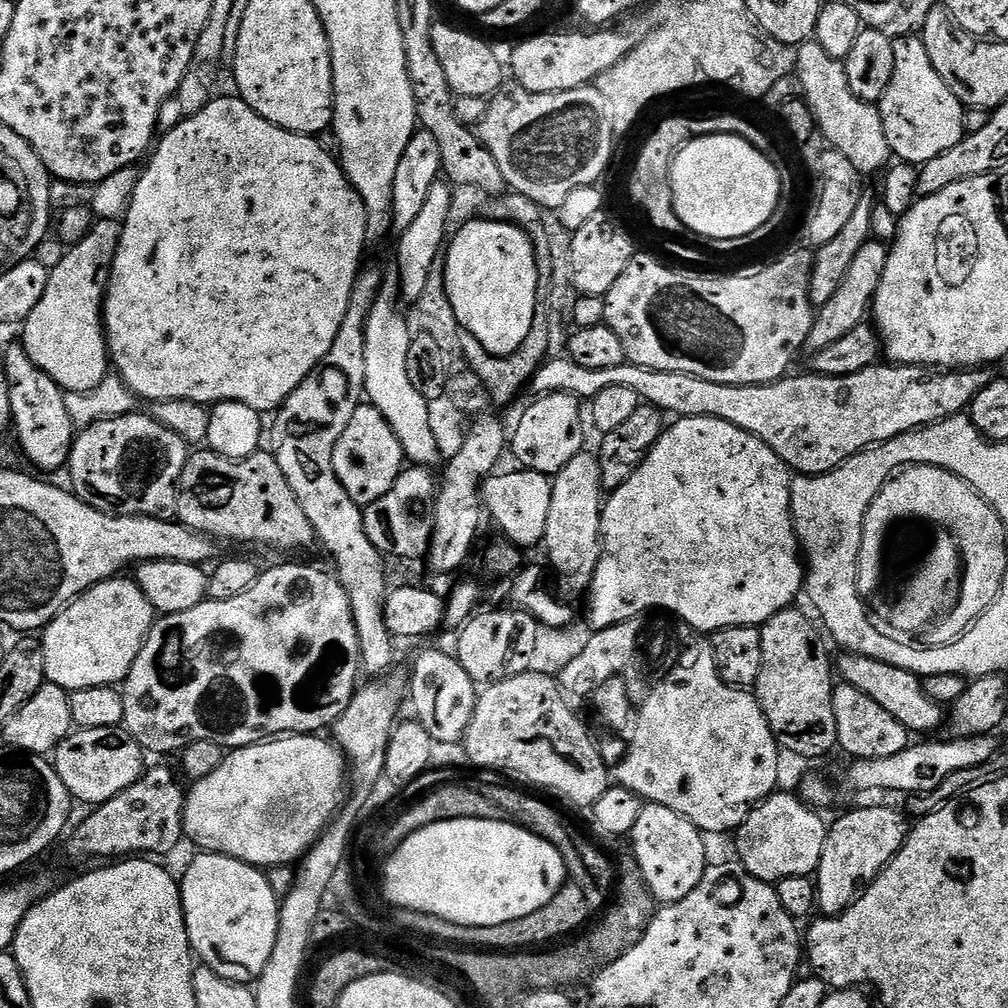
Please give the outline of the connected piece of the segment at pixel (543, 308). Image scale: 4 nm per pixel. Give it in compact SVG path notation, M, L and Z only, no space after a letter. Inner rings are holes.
M504 192L487 197L480 214L483 219L506 221L523 229L535 248L535 262L538 266L539 284L534 322L531 323L530 333L522 342L522 346L518 350L514 350L514 354L509 356L490 354L490 350L486 350L486 346L482 346L482 342L478 342L478 338L474 338L474 334L466 331L461 331L460 334L460 353L466 358L466 362L474 370L474 374L478 374L478 378L482 378L482 386L486 386L489 401L493 405L508 404L523 388L529 385L549 355L547 352L552 344L552 308L548 302L552 298L552 291L556 288L554 282L557 282L558 276L554 272L554 261L552 261L551 251L549 251L549 240L541 220L543 211L539 205L520 193Z

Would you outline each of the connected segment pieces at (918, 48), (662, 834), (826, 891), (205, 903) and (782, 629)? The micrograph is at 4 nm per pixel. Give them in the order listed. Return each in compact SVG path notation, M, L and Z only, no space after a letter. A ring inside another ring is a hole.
M919 35L897 36L892 41L894 46L894 78L890 78L890 86L886 86L886 94L878 102L882 126L886 130L886 142L890 142L890 150L897 161L917 166L930 162L930 158L938 158L938 154L946 154L950 146L958 146L965 138L965 107L959 98L938 78L938 70L934 70L934 62L930 62L930 54L926 54L926 46Z
M645 803L630 834L631 840L631 855L636 857L652 896L661 905L673 904L686 898L686 894L690 894L690 890L694 890L698 882L702 882L704 869L710 864L708 852L704 849L705 833L682 818L682 814L666 810L666 806Z
M856 808L831 821L820 865L814 873L816 902L824 916L839 916L848 911L857 896L900 853L910 831L909 825L904 825L905 817L901 816L892 808Z
M201 851L188 864L184 877L179 877L180 897L186 918L186 930L192 943L192 951L199 963L214 970L222 978L235 984L251 985L259 980L270 954L274 954L274 942L278 938L281 897L270 890L267 875L253 864L223 856L217 852Z
M793 606L774 614L774 618L760 628L762 674L758 674L754 695L762 706L762 714L766 714L770 730L776 735L776 743L785 753L824 756L837 747L832 701L834 660L828 657L829 645L813 617L798 609Z

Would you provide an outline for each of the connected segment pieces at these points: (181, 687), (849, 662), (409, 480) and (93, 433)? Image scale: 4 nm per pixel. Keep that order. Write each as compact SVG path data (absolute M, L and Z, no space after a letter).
M280 564L277 568L265 567L260 577L254 582L254 586L246 590L246 594L238 594L238 598L230 598L227 602L205 598L201 604L194 606L194 610L161 615L148 631L148 637L144 640L138 658L134 658L134 666L122 682L126 702L123 727L126 731L140 743L141 748L149 753L173 752L176 754L186 746L203 740L216 740L226 750L231 750L245 748L251 744L263 744L266 740L289 734L320 734L325 731L323 728L331 729L354 698L357 687L361 683L362 665L358 630L354 626L350 598L339 579L331 571L328 572L323 572L320 568L311 568L308 564Z
M844 654L841 657L841 660L838 660L839 679L854 686L854 690L862 690L862 694L874 698L874 702L878 702L878 706L882 706L886 714L894 714L894 718L898 718L898 722L902 722L902 726L906 726L909 733L932 734L939 724L941 727L945 723L946 716L941 705L928 697L921 677L906 670L898 670L898 666L880 664L876 660L866 660L851 654Z
M408 466L401 472L390 491L378 498L378 502L364 508L364 525L366 538L374 542L374 546L385 557L397 556L400 560L416 560L427 557L428 548L432 545L432 531L436 517L436 493L438 480L431 476L429 469L424 466Z
M139 410L120 417L107 417L85 427L72 441L72 453L66 465L66 473L72 479L70 488L76 493L76 497L102 514L153 516L159 520L171 520L176 516L180 479L190 455L190 444L153 415L143 414Z

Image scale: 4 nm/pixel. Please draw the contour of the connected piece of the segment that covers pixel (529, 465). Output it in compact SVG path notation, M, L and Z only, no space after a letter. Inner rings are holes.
M551 392L549 396L533 399L533 404L520 416L516 433L510 436L510 452L516 455L521 469L541 474L555 474L577 454L585 451L584 424L580 421L581 401L565 392Z

